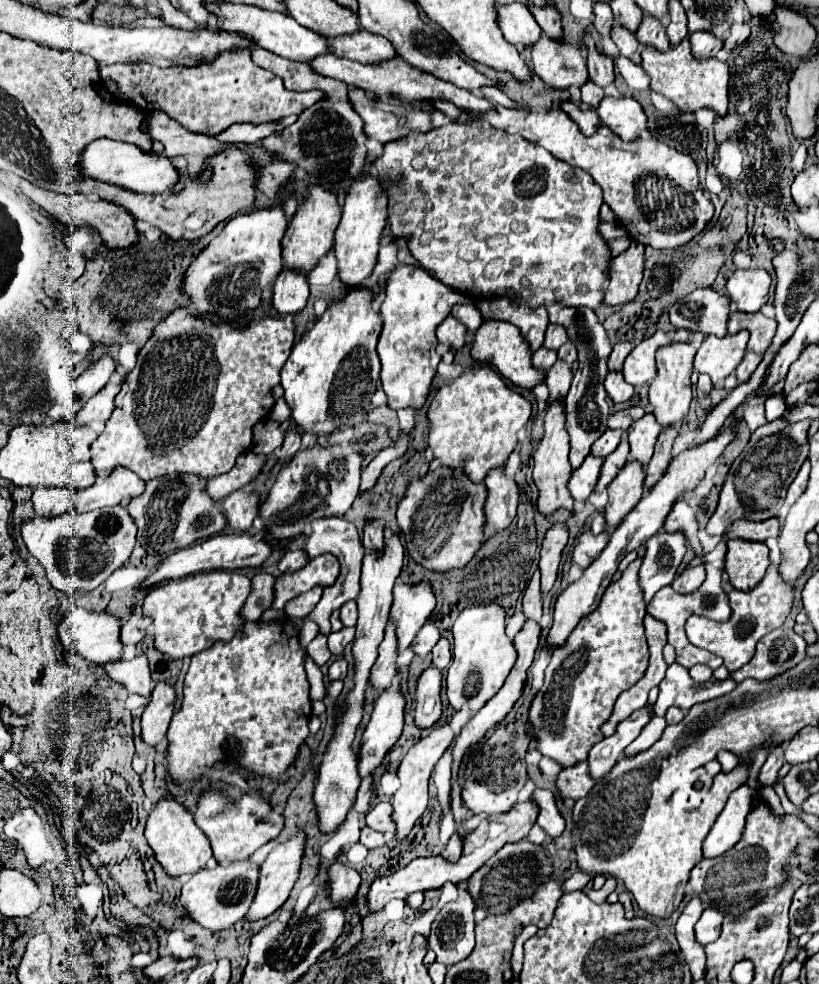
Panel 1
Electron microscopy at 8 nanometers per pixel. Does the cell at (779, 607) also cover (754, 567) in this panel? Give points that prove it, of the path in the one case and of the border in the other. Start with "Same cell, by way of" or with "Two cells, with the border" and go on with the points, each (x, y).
Two cells, with the border (734, 589), (748, 592), (755, 588), (755, 586), (758, 586), (759, 582), (765, 577), (770, 562)

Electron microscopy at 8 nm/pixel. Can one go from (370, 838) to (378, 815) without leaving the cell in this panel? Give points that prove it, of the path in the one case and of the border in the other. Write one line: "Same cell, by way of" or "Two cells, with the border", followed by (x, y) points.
Two cells, with the border (365, 824), (369, 828), (372, 828), (377, 832), (383, 833)

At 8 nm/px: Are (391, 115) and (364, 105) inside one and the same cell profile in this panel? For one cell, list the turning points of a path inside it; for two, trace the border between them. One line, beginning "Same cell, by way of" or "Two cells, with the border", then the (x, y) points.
Same cell, by way of (387, 115)

